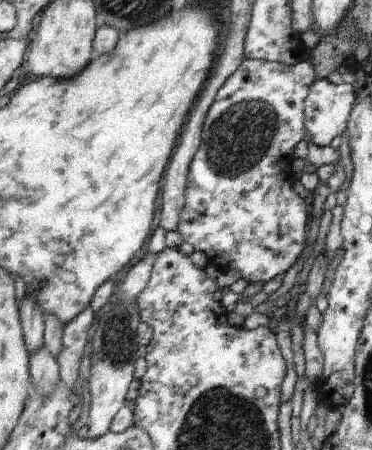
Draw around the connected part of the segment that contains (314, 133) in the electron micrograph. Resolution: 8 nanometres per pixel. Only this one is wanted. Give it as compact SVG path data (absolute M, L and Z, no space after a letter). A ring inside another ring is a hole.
M315 78L304 101L304 104L306 104L304 107L304 122L310 142L316 144L316 146L328 147L336 136L341 136L347 130L347 122L350 118L354 100L355 92L353 85L350 83L337 85L327 78Z

